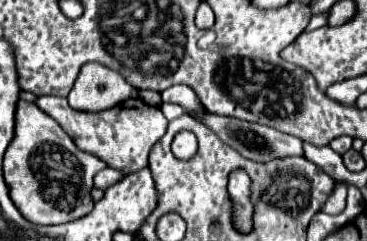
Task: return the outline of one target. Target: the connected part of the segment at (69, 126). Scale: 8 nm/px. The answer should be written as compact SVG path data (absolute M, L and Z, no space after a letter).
M38 96L36 106L40 106L40 110L52 116L80 150L96 154L108 166L124 172L136 172L138 168L148 166L150 148L166 134L166 126L168 126L168 120L160 112L160 108L154 108L140 98L126 100L124 104L118 104L102 112L74 110L70 108L66 98L58 98L58 96Z

